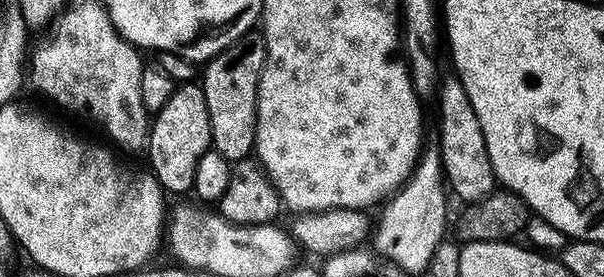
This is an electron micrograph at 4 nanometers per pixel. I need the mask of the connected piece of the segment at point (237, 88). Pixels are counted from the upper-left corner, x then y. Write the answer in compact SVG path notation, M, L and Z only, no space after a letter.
M251 32L237 38L216 57L205 63L200 77L204 100L208 103L208 124L212 124L210 145L232 164L243 162L254 153L256 96L262 70L266 67L266 45L261 33Z

